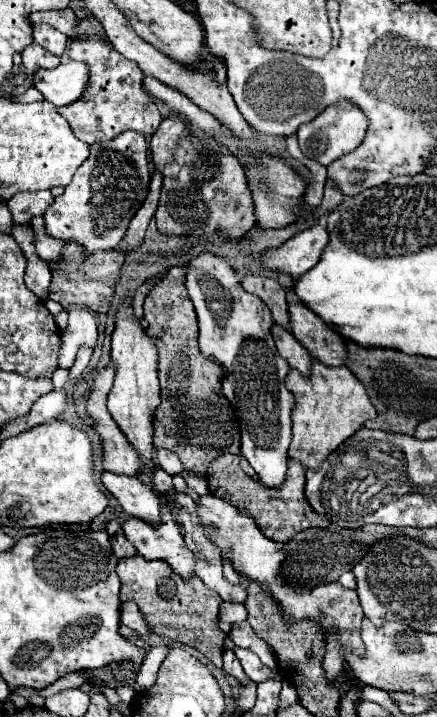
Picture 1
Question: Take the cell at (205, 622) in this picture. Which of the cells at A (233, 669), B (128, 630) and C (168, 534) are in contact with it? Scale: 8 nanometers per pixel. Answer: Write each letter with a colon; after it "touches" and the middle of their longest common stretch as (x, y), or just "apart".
A: touches (222, 658)
B: touches (141, 613)
C: touches (167, 565)

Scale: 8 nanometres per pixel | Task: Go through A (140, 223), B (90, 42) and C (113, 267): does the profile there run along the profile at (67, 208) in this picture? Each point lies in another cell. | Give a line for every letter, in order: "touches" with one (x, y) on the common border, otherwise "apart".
A: touches (136, 211)
B: touches (120, 133)
C: touches (91, 252)

